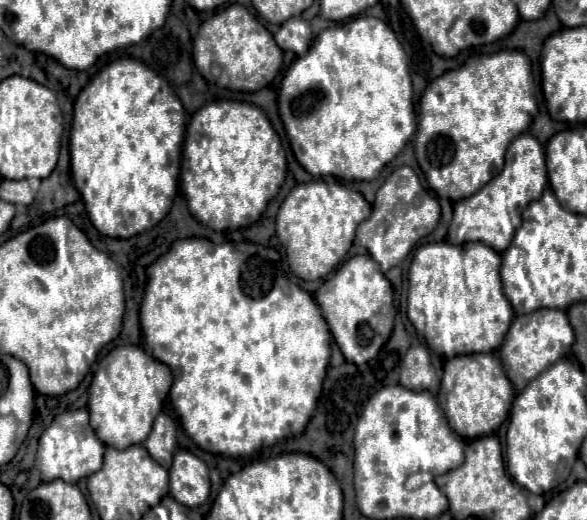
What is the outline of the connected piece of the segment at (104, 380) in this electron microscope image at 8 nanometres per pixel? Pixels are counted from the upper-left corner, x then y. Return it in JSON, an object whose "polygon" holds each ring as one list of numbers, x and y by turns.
{"polygon":[[119,346,101,362,89,386,89,414,97,438,105,446,117,450,145,442,155,416,161,412,163,400,169,394,173,376,169,366,157,362,139,346]]}

